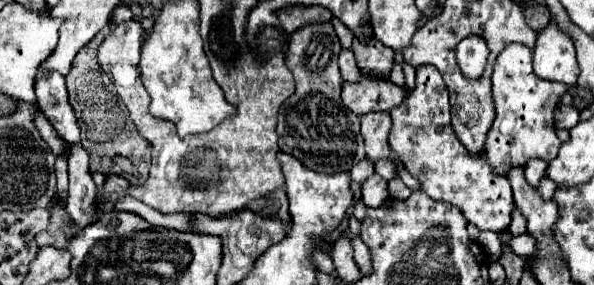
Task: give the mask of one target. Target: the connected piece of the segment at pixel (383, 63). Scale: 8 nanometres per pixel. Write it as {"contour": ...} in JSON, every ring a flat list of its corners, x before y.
{"contour":[[354,39,352,43,352,51,356,55,356,63,362,71,370,73,370,75,390,75,392,63,394,63,394,51,390,51,390,47,382,47,382,43,378,43,378,39,370,39,368,43,362,43,360,39]]}

